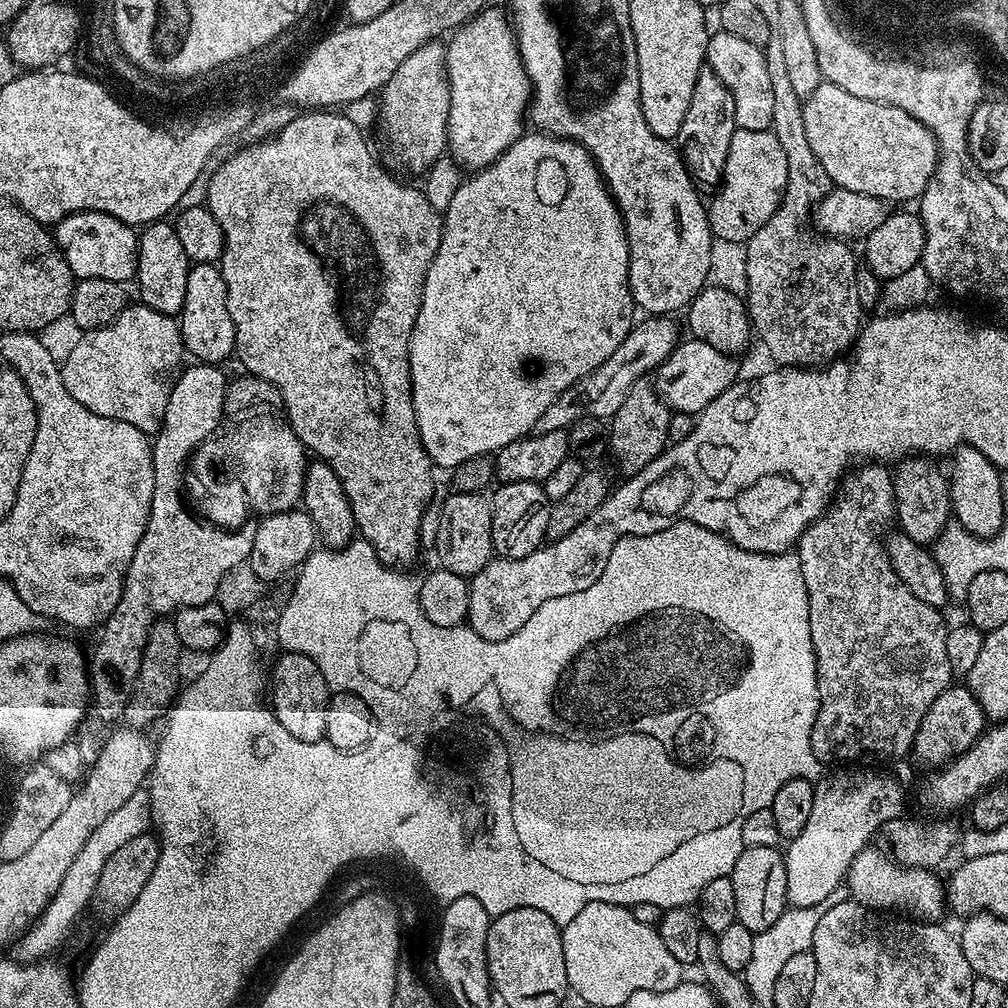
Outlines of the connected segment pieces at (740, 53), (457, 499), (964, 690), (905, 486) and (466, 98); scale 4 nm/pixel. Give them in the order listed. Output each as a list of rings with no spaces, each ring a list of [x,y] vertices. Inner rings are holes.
[[[716,30],[708,37],[706,64],[726,82],[726,90],[734,94],[736,127],[742,130],[769,130],[774,122],[774,90],[770,86],[770,70],[766,66],[764,48],[746,42],[737,35]]]
[[[452,492],[445,498],[434,549],[439,567],[471,578],[494,558],[492,550],[492,505],[481,494]]]
[[[956,682],[949,686],[945,692],[938,694],[938,698],[934,698],[934,702],[926,710],[926,718],[922,718],[922,726],[918,726],[918,734],[912,743],[911,755],[916,756],[917,762],[925,764],[928,770],[939,770],[952,760],[957,760],[966,750],[970,750],[970,746],[974,746],[985,731],[986,717],[978,698],[974,698],[972,691],[963,683]]]
[[[924,454],[906,456],[895,465],[892,478],[899,531],[925,546],[935,545],[953,519],[949,477],[944,472],[940,473],[936,464],[939,463],[935,459]]]
[[[495,6],[483,8],[476,16],[466,24],[461,24],[459,28],[451,33],[450,39],[447,41],[444,50],[444,66],[448,69],[448,85],[450,86],[450,118],[448,119],[448,147],[447,151],[452,152],[452,156],[464,168],[472,168],[468,170],[479,170],[481,168],[489,168],[495,160],[500,157],[516,141],[519,136],[525,135],[526,128],[524,128],[524,120],[526,124],[526,117],[530,112],[530,101],[532,98],[532,83],[524,69],[524,63],[520,57],[520,47],[516,45],[516,33],[514,25],[510,19],[509,13],[504,12]]]

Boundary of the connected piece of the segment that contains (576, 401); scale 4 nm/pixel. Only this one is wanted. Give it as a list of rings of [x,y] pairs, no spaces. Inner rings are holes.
[[[649,315],[644,321],[637,323],[626,334],[622,346],[602,362],[586,378],[578,378],[574,386],[562,390],[554,402],[546,409],[546,414],[538,418],[534,432],[535,434],[550,434],[550,430],[568,430],[572,424],[580,419],[610,418],[622,406],[626,394],[639,380],[645,379],[649,374],[655,373],[656,369],[663,364],[664,359],[675,350],[677,344],[681,343],[682,335],[676,329],[676,324],[671,315],[654,316]]]

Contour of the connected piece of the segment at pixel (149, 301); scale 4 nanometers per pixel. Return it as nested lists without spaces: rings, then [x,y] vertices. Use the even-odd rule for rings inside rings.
[[[148,222],[139,229],[136,241],[134,284],[140,287],[139,303],[167,316],[176,316],[186,302],[186,278],[190,261],[175,227],[168,222]],[[144,228],[144,229],[143,229]]]

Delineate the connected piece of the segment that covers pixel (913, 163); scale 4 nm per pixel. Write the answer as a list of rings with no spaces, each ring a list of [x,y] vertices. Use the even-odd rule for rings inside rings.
[[[827,82],[820,84],[818,90],[814,90],[814,94],[810,94],[802,103],[802,123],[806,126],[810,150],[814,150],[818,162],[822,162],[822,170],[826,170],[835,187],[870,194],[885,202],[919,201],[940,160],[940,151],[934,134],[925,124],[918,122],[918,118],[910,118],[910,114],[906,114],[906,110],[898,110],[898,106],[858,98],[842,90],[842,86]]]

